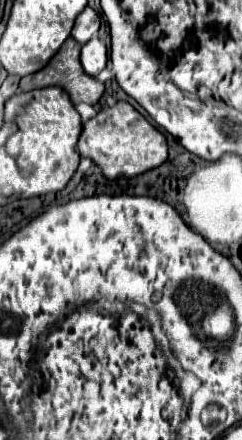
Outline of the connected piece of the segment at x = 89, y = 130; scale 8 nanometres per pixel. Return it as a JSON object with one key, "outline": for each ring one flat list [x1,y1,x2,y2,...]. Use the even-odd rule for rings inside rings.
{"outline":[[118,102,114,108,110,108,108,118,98,114,96,118,88,120,84,124,84,130,82,130,80,140,78,140,78,152,80,152,80,156,92,158,102,168,106,178,138,176,142,172,158,168,168,158,164,134,160,130,156,130,128,102]]}

